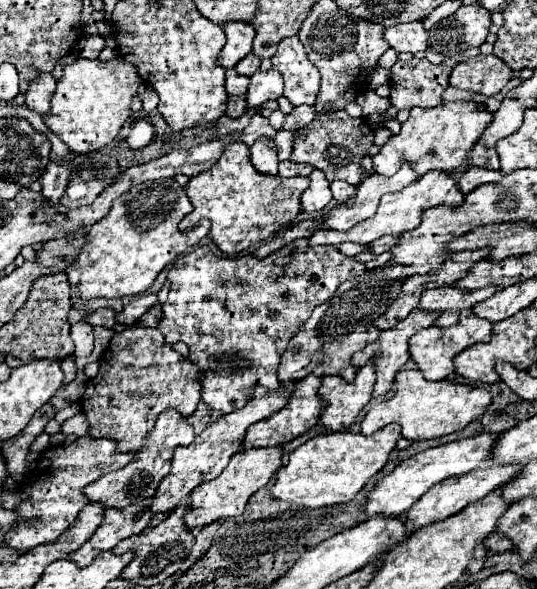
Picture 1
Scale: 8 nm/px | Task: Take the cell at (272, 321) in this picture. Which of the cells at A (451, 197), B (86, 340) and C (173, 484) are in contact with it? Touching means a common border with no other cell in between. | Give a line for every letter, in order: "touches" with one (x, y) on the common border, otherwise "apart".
A: touches (320, 245)
B: apart
C: touches (253, 397)

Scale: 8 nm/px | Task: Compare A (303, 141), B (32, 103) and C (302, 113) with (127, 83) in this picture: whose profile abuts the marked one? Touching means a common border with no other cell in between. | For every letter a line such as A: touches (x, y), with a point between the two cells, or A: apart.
A: apart
B: touches (51, 97)
C: apart

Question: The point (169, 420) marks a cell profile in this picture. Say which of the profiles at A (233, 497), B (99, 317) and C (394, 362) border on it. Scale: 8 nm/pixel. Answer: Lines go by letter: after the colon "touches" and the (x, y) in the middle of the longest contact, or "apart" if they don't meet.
A: apart
B: apart
C: apart

